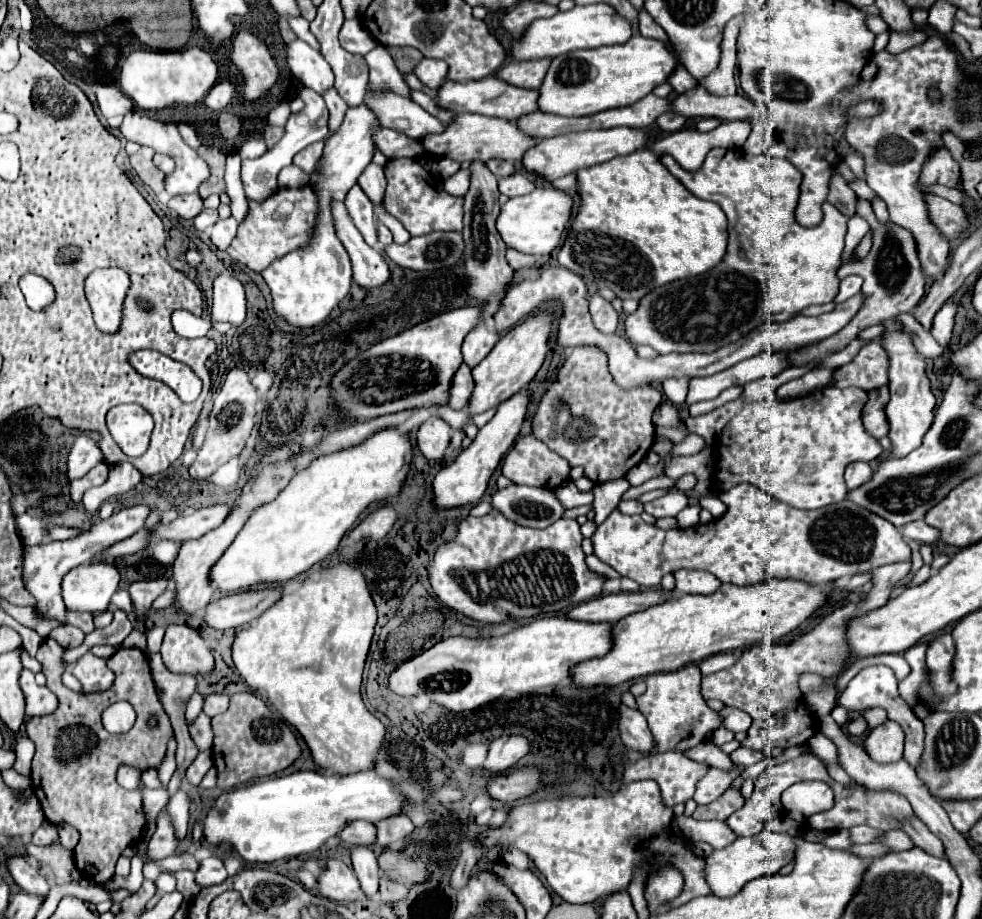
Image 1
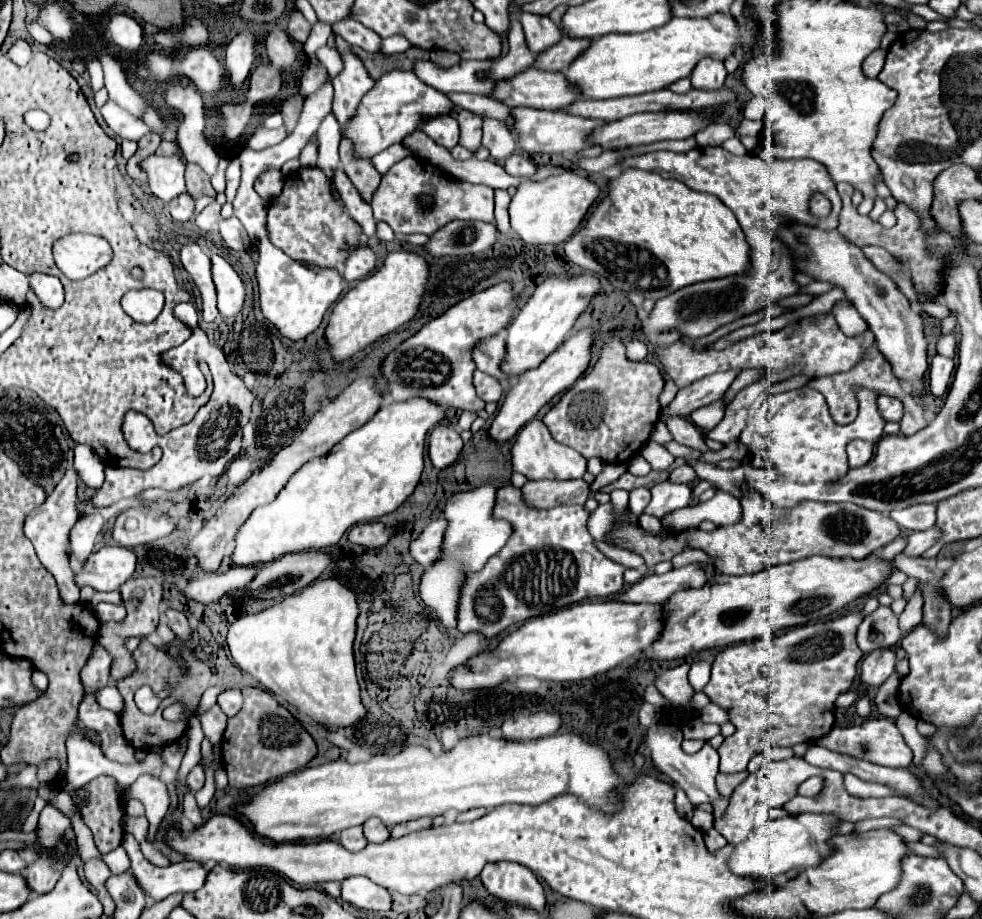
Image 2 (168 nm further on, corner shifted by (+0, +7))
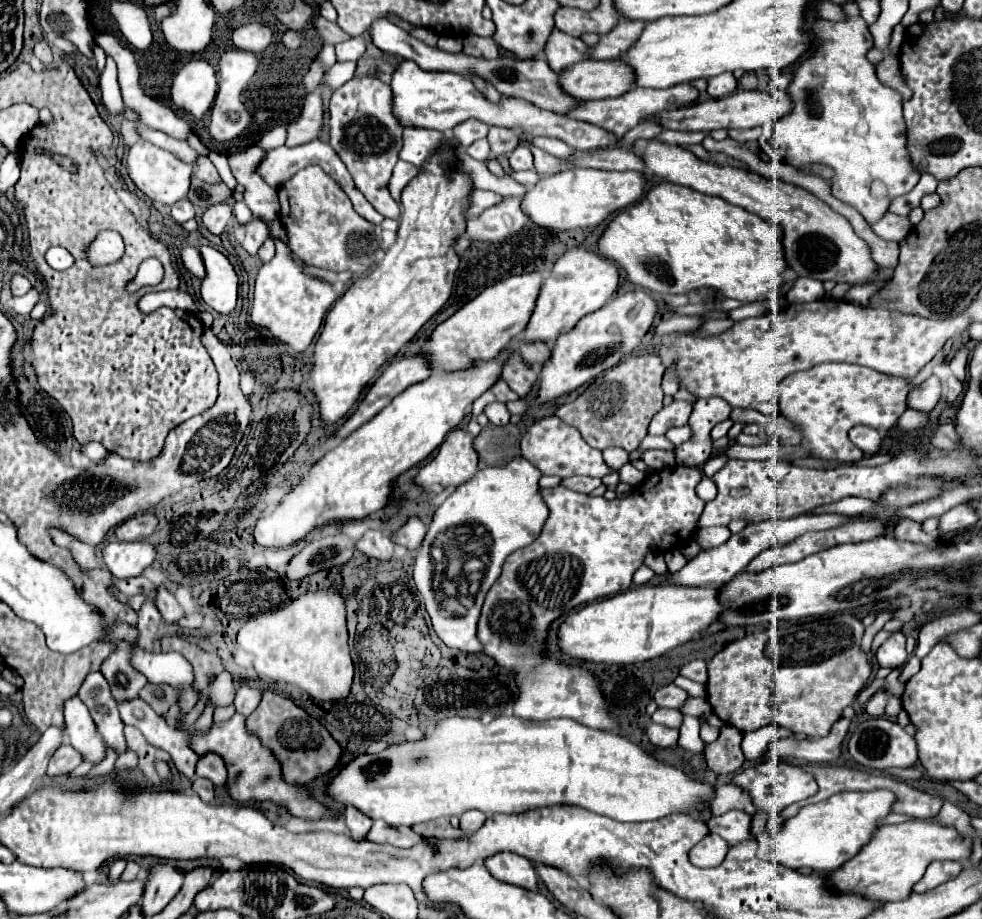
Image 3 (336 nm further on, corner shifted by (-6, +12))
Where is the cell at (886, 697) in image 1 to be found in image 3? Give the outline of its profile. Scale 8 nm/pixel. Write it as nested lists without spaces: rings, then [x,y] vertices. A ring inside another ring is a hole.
[[[900,631],[890,635],[886,639],[886,643],[882,643],[880,649],[876,651],[876,659],[878,659],[880,667],[888,667],[888,669],[902,667],[906,661],[906,639],[904,639],[904,635]]]

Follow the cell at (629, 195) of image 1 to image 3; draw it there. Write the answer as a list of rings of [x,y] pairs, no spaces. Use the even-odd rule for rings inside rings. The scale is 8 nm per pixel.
[[[670,181],[652,185],[640,201],[618,211],[600,235],[596,253],[624,269],[630,283],[650,289],[652,293],[690,293],[700,287],[712,287],[720,295],[744,303],[778,299],[780,285],[784,283],[782,271],[786,267],[780,225],[764,223],[764,219],[758,215],[752,215],[720,197],[706,195]]]

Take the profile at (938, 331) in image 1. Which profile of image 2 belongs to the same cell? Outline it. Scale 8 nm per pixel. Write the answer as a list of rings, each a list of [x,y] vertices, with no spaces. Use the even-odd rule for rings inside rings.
[[[954,334],[938,340],[938,354],[948,356],[948,358],[954,358],[956,356],[956,340],[954,340]]]

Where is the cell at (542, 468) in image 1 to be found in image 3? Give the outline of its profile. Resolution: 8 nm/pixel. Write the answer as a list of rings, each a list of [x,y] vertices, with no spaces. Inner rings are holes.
[[[554,415],[536,421],[528,429],[528,433],[522,437],[520,449],[522,449],[522,457],[526,461],[530,461],[534,467],[538,467],[544,475],[558,475],[558,477],[572,477],[572,475],[604,477],[606,473],[610,473],[610,469],[606,467],[606,463],[602,459],[602,453],[598,449],[592,449],[580,437],[580,433],[574,427],[564,425]]]

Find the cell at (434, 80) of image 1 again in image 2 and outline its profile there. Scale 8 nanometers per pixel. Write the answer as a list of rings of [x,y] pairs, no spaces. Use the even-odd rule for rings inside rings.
[[[432,50],[430,58],[432,58],[432,62],[442,64],[442,66],[454,66],[460,60],[460,56],[456,52],[446,52],[446,50]]]

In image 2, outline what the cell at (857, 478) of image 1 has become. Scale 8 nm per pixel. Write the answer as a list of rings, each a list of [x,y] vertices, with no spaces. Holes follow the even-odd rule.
[[[852,440],[848,444],[848,460],[850,466],[864,466],[874,456],[874,444],[866,444],[864,440]]]

